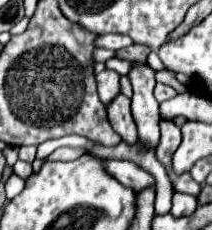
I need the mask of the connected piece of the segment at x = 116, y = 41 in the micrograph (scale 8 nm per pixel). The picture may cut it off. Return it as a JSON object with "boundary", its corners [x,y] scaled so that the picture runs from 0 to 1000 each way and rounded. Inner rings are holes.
{"boundary":[[[528,143],[528,152],[462,152],[462,161],[453,161],[453,178],[443,178],[443,196],[547,222],[547,213],[575,213],[575,204],[623,196],[623,178],[613,178],[613,161],[594,161],[594,152]]]}

